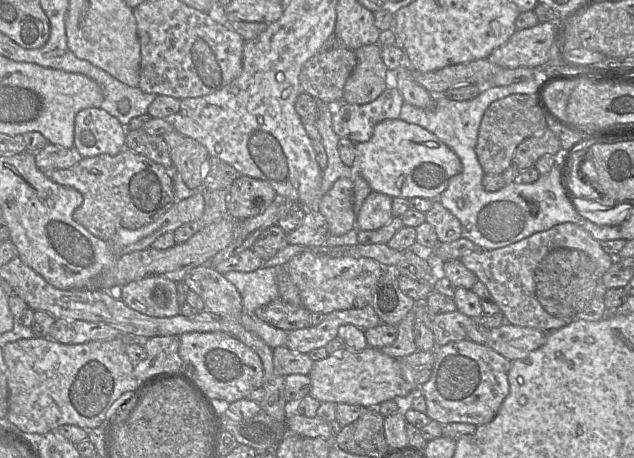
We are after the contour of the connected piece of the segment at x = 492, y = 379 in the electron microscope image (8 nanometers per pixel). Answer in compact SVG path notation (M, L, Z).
M469 339L436 347L431 377L419 391L426 399L426 414L442 425L459 422L479 426L490 422L509 393L510 367L510 360Z

